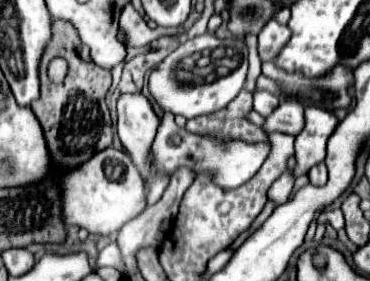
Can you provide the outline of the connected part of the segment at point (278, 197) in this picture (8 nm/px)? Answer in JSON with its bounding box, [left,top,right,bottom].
[267,169,295,205]

